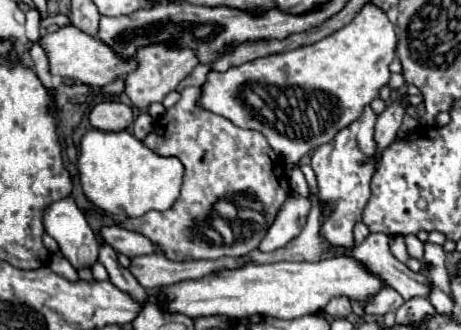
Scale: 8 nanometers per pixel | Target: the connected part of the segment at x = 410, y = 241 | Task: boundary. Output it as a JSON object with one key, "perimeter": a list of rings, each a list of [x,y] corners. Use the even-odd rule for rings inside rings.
{"perimeter":[[[407,236],[405,244],[407,244],[407,252],[411,258],[415,258],[415,260],[423,258],[423,242],[417,236]]]}

